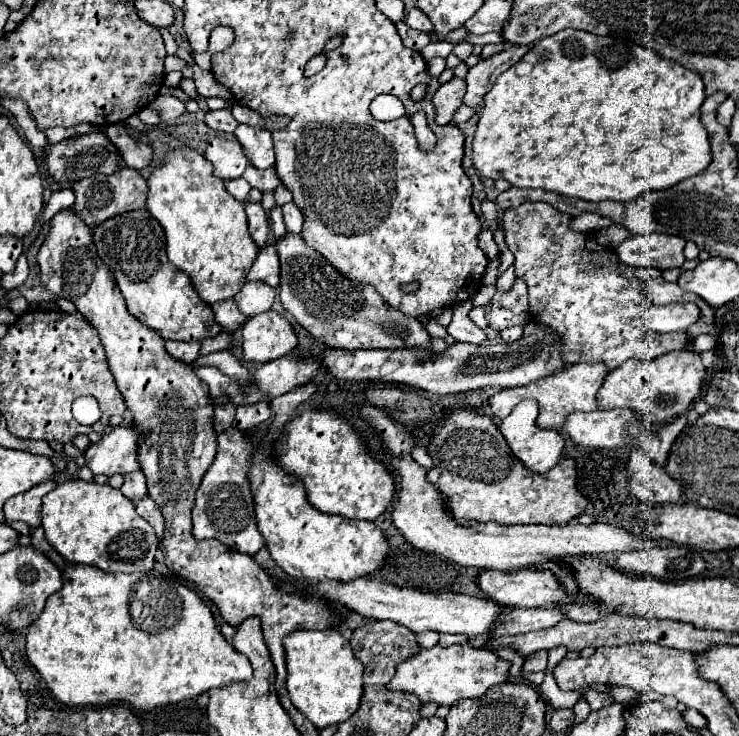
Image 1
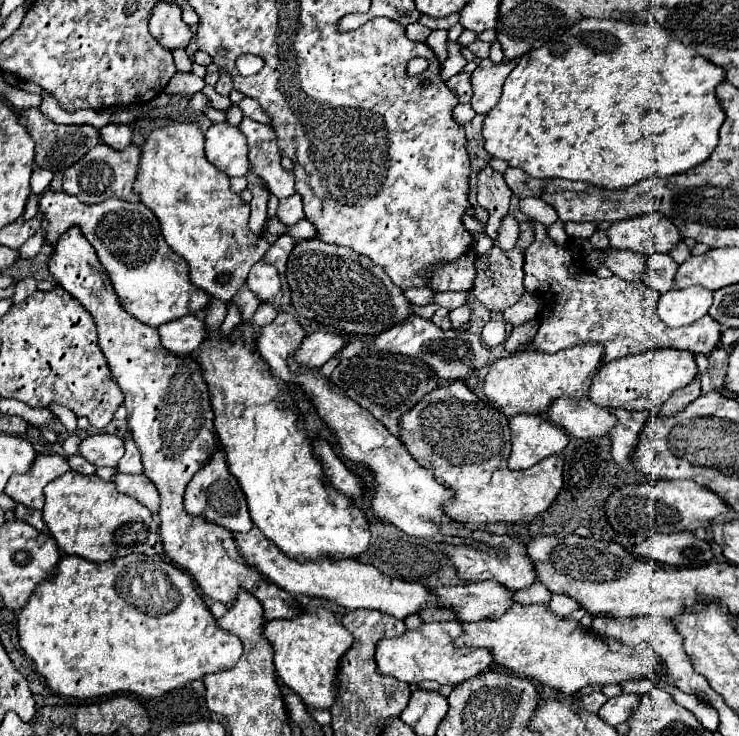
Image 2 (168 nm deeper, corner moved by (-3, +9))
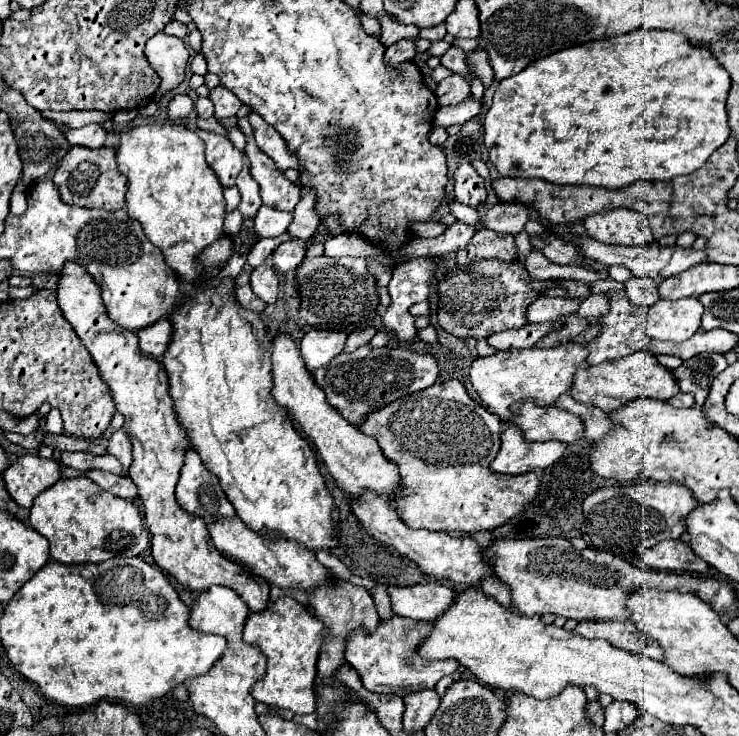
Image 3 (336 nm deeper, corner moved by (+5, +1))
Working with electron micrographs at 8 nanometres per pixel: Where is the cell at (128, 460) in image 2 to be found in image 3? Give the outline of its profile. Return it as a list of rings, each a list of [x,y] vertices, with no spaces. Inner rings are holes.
[[[117,430],[111,438],[109,438],[109,446],[107,446],[109,454],[115,454],[117,460],[123,464],[123,474],[127,474],[129,466],[131,466],[131,440],[123,430]]]

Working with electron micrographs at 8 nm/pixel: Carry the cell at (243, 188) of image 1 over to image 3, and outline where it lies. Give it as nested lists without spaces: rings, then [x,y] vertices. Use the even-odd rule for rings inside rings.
[[[229,186],[229,188],[225,188],[223,194],[225,194],[225,200],[227,200],[227,212],[235,210],[235,208],[239,206],[239,200],[241,200],[237,186]]]

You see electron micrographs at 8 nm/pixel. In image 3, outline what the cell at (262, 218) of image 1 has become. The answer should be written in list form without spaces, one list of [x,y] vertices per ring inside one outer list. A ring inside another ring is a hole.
[[[247,166],[237,176],[237,188],[241,192],[241,204],[237,210],[243,214],[243,218],[255,218],[255,214],[263,202],[261,202],[261,194],[259,194],[259,184],[251,178]]]

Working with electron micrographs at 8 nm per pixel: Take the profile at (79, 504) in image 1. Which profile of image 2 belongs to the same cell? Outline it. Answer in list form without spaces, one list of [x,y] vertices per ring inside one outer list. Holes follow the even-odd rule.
[[[73,470],[45,486],[43,520],[65,554],[75,554],[89,562],[107,562],[111,558],[143,552],[145,546],[157,542],[155,530],[159,528],[149,508],[117,492],[113,482],[103,482],[95,474],[83,476]]]

